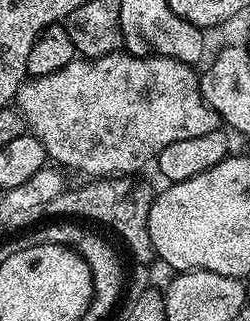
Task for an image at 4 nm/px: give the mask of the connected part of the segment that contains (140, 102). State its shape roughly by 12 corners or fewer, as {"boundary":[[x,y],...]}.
{"boundary":[[160,55],[76,57],[17,110],[48,160],[131,177],[220,130]]}

